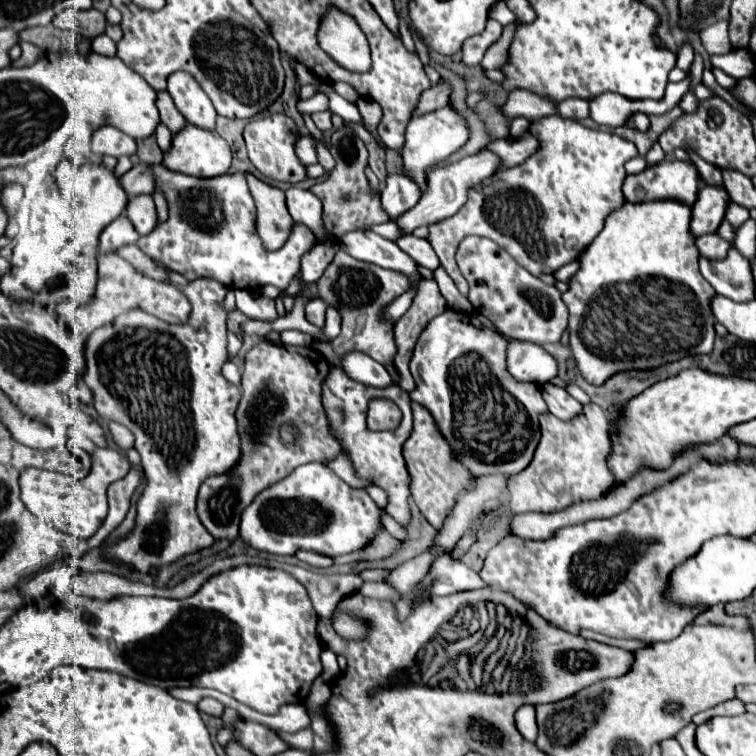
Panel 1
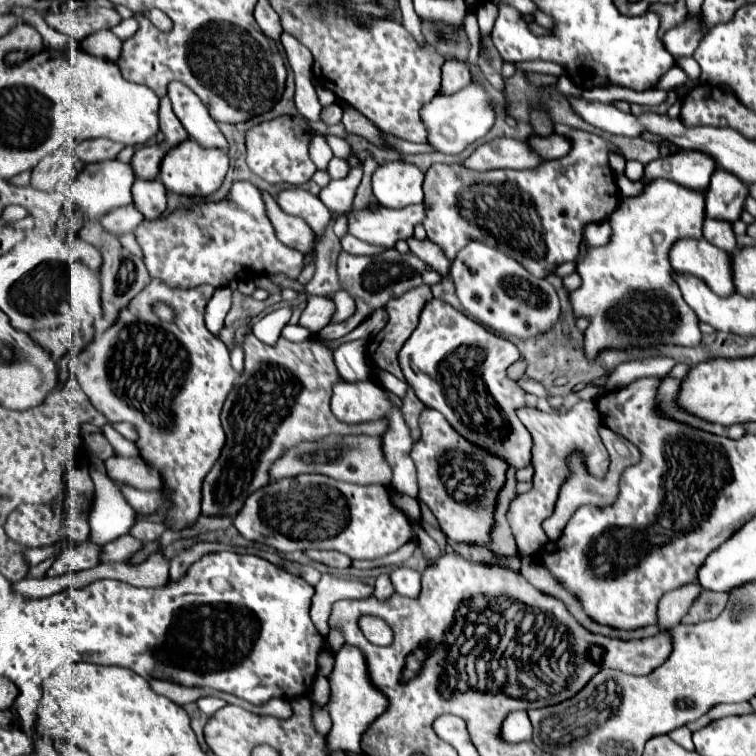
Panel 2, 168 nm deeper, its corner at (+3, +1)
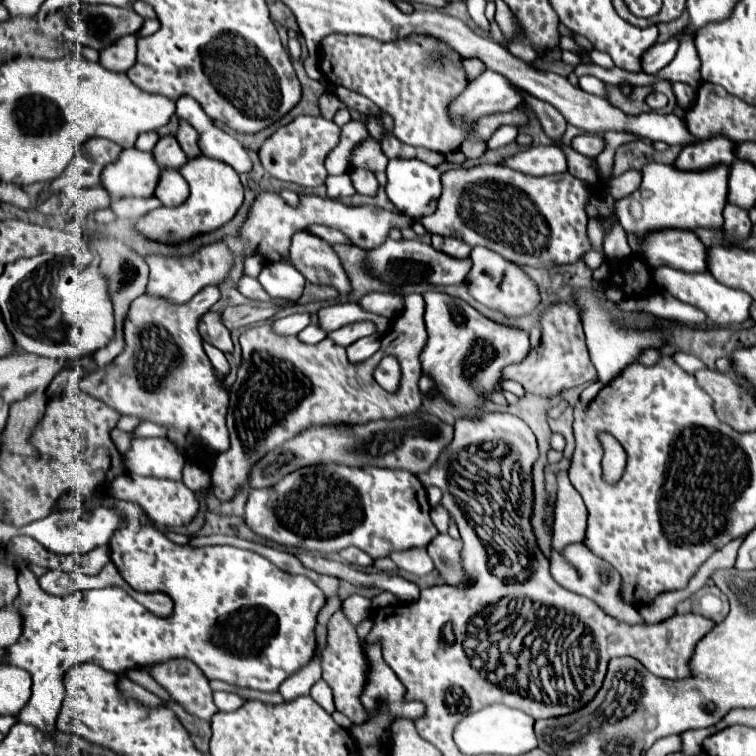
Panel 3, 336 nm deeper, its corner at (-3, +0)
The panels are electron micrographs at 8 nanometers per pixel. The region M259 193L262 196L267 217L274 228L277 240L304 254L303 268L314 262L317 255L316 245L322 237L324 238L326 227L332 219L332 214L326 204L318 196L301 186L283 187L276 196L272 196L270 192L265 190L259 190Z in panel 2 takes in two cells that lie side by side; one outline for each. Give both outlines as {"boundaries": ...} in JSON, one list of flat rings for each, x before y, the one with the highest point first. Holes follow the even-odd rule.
{"boundaries":[[[301,186,283,187,275,196,275,201,288,215,303,219,314,232,313,250,310,250,309,254,304,254,304,268,315,261,316,245,322,237,324,238,332,214,318,196]],[[259,190,265,204,267,217,274,228,277,240,287,247,294,248,302,254,313,250,314,232,303,219,288,215,276,203,275,196,265,190]]]}

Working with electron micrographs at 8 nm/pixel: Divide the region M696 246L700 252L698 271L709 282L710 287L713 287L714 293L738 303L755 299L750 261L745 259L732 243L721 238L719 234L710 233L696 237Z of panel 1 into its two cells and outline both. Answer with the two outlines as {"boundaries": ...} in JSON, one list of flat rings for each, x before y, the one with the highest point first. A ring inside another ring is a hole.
{"boundaries":[[[710,233,696,237,696,246,700,252,700,256,719,260,728,254,729,248,732,248,733,244,721,238,719,234]],[[735,247,729,248,728,254,723,259,714,260,700,256,698,271,717,295,738,303,755,299,750,261]]]}

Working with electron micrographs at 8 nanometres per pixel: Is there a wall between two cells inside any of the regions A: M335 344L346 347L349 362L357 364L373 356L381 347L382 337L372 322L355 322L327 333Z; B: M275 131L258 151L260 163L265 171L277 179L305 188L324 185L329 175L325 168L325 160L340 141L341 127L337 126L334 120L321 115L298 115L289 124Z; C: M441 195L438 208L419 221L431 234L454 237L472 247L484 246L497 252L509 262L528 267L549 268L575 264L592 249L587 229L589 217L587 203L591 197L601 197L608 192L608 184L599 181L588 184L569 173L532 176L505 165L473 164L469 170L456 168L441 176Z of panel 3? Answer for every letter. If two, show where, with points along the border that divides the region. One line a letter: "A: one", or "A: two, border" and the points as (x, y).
A: two, border (376, 333), (360, 337), (347, 347)
B: one
C: one

